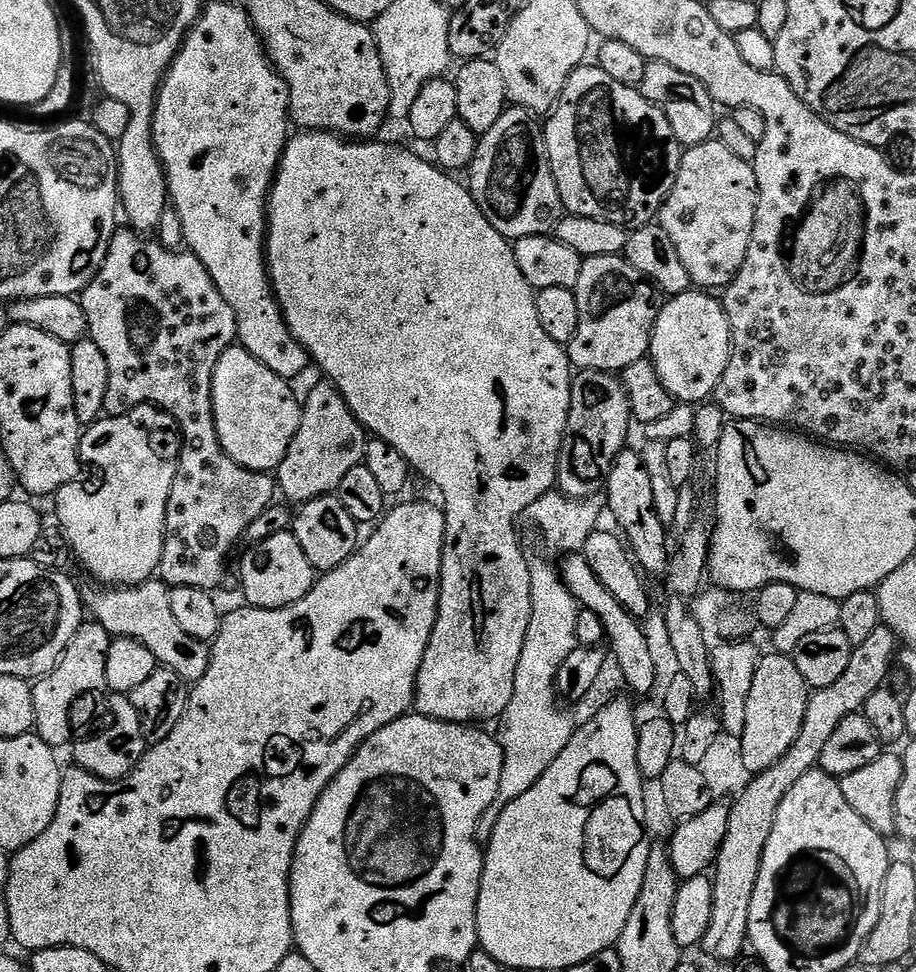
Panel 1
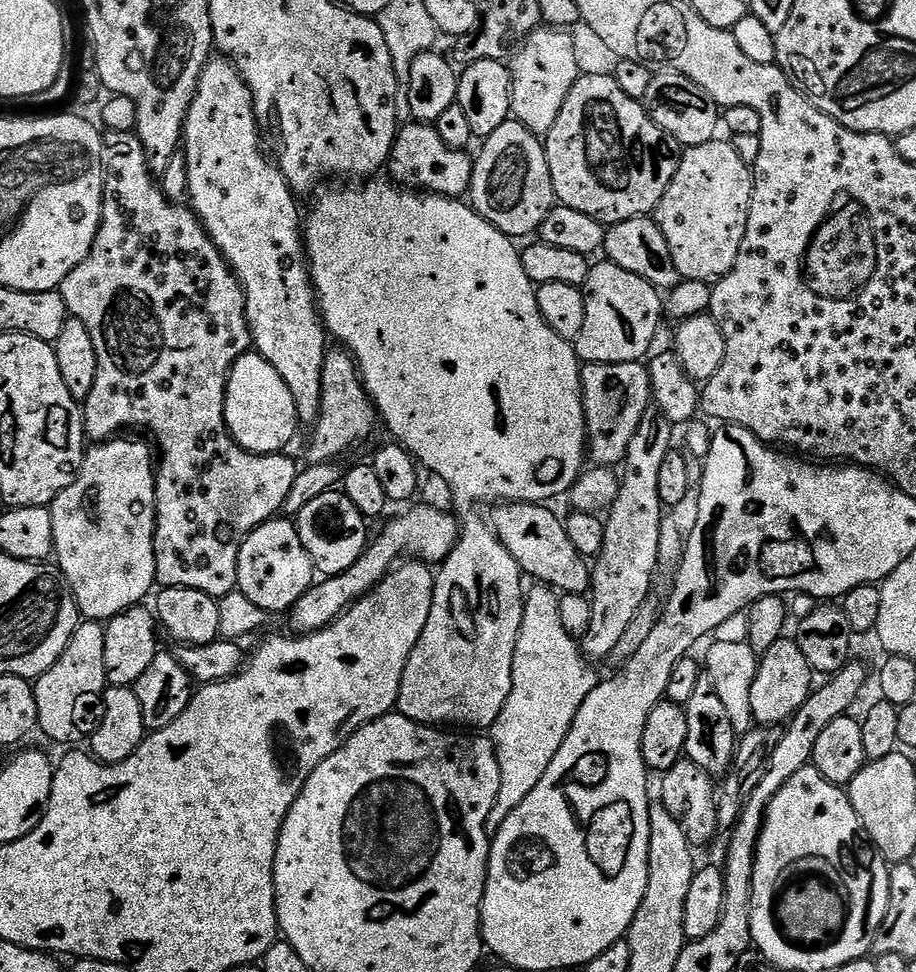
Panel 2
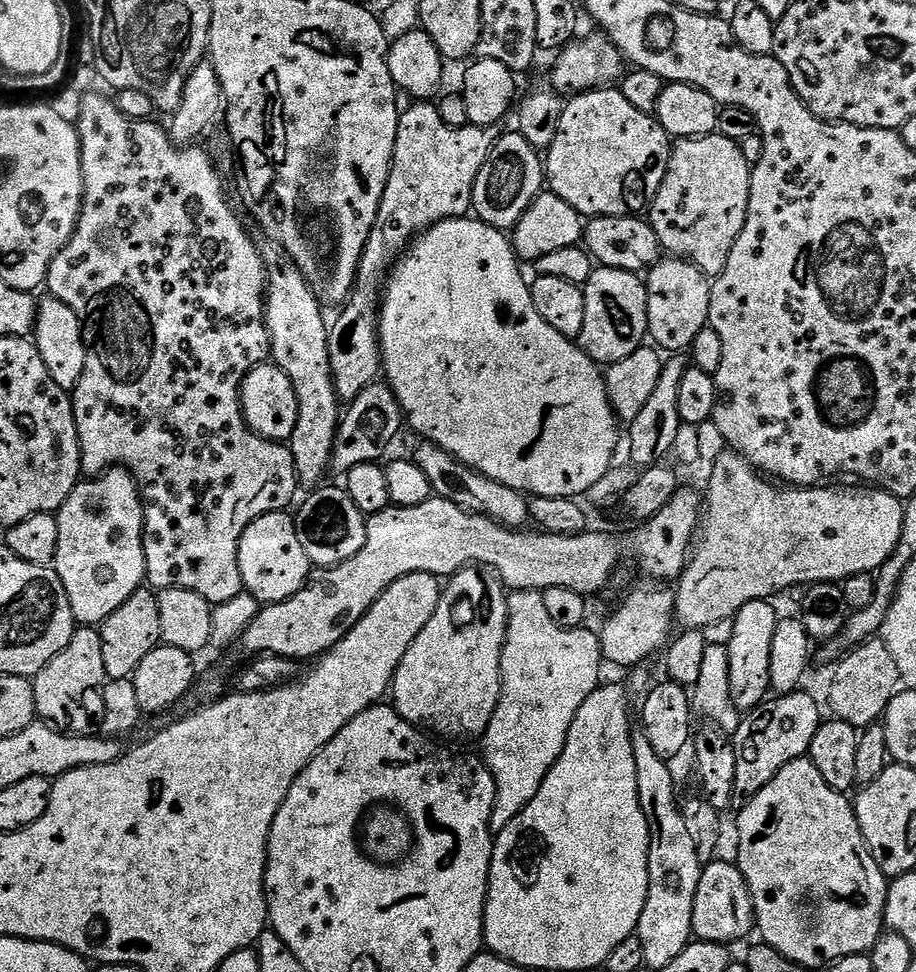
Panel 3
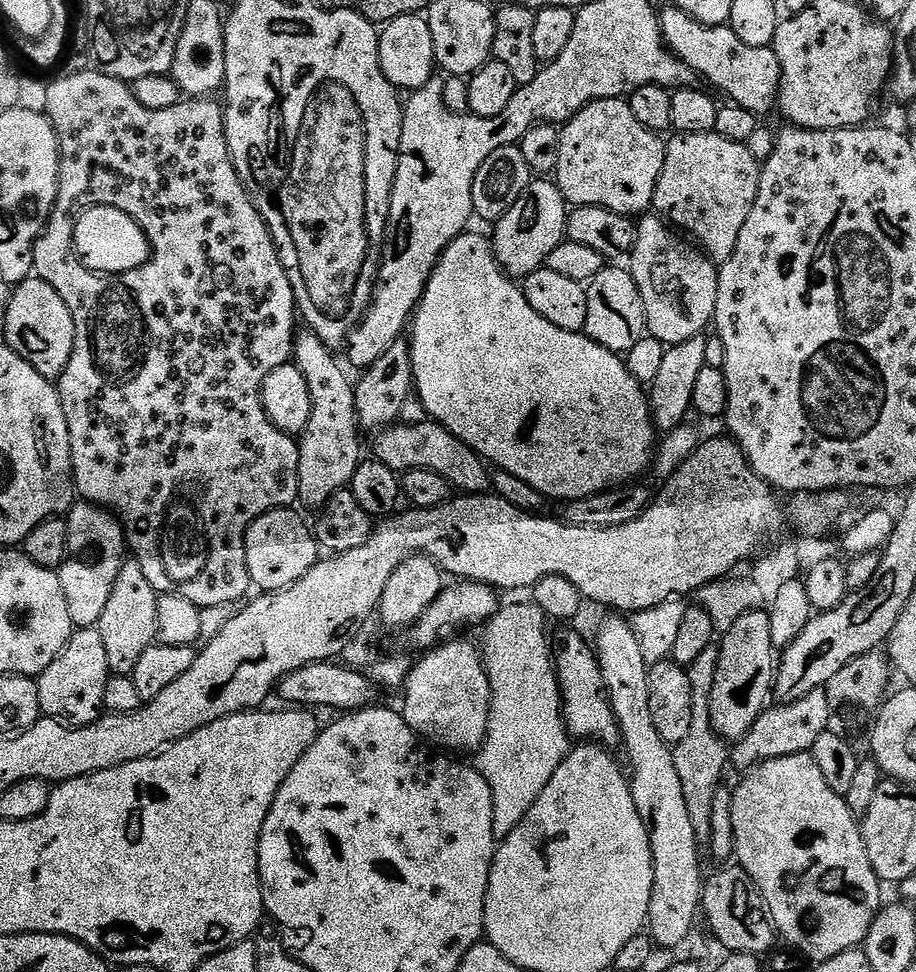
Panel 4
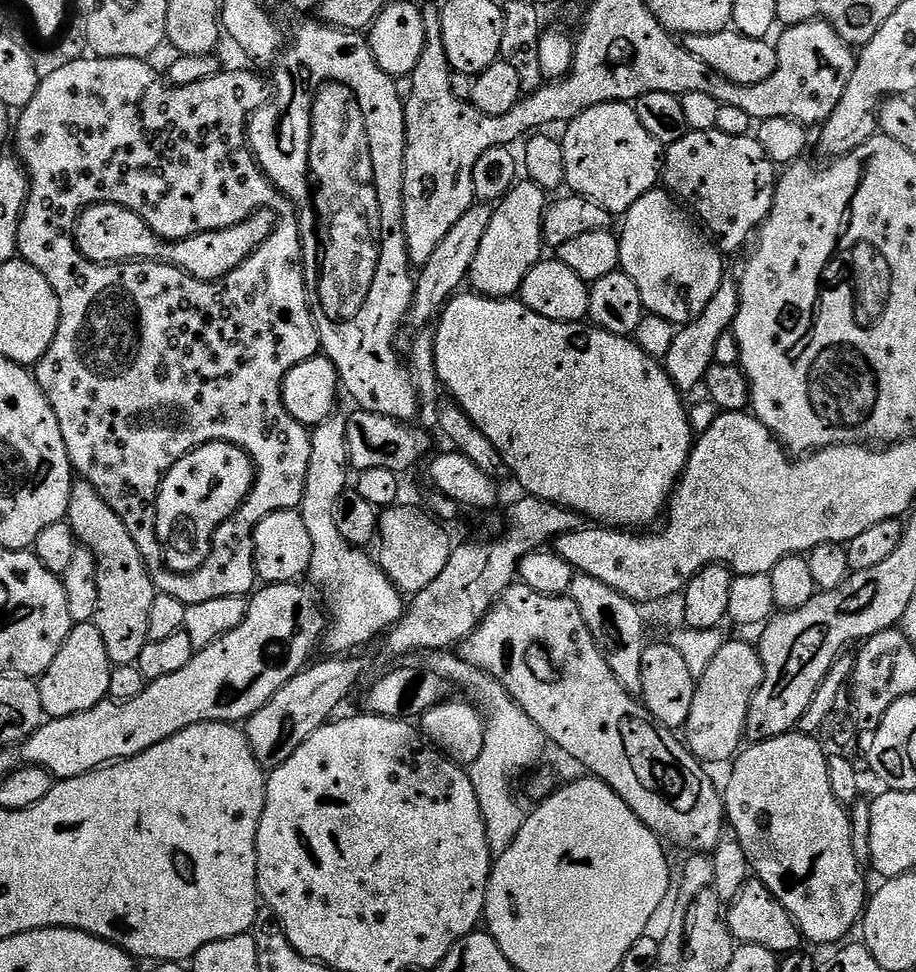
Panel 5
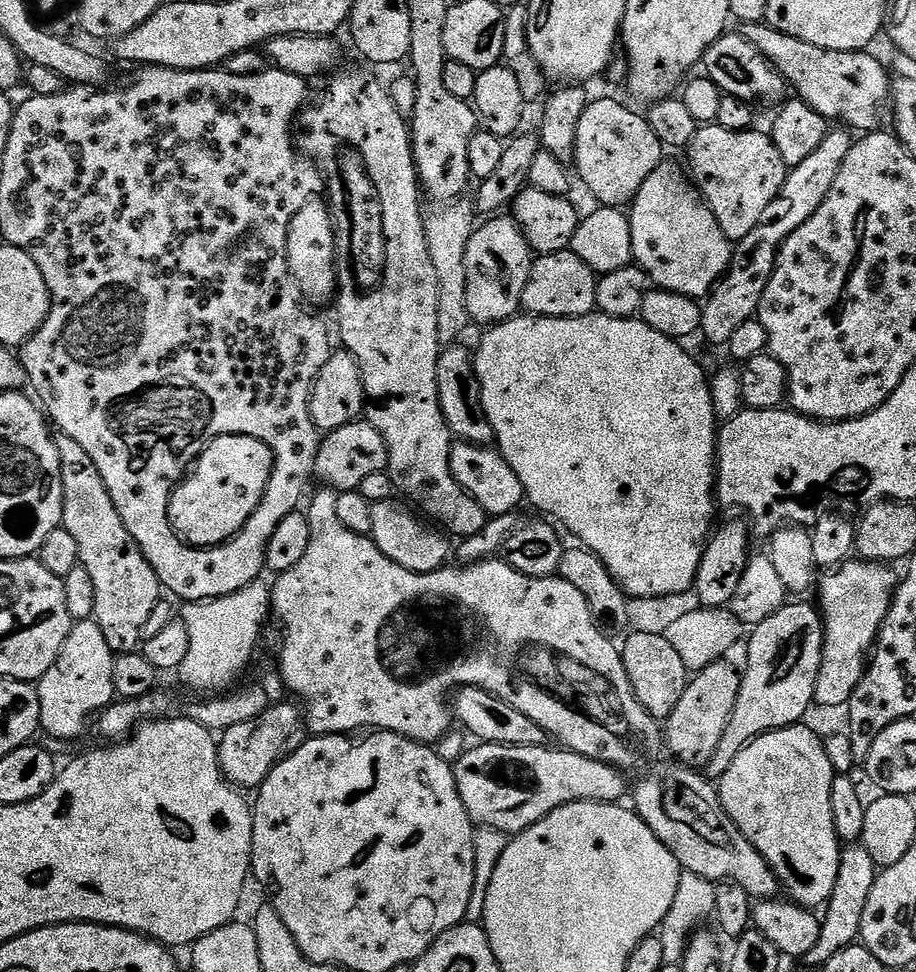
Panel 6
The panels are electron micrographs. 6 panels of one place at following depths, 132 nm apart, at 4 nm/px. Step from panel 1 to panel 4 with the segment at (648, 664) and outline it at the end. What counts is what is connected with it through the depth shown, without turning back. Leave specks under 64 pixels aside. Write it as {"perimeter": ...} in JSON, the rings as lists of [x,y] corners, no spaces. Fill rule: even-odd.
{"perimeter":[[[397,422],[375,433],[375,459],[380,460],[390,470],[403,474],[414,470],[437,472],[457,493],[484,494],[490,488],[490,468],[485,461],[476,455],[475,450],[463,444],[450,430],[435,422],[420,425],[406,425]],[[457,488],[457,490],[456,490]]]}

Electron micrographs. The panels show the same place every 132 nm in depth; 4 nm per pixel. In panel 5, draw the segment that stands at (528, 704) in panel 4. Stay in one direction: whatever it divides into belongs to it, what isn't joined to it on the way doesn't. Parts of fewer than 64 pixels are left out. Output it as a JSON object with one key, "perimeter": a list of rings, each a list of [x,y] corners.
{"perimeter":[[[441,650],[421,655],[418,666],[422,670],[430,670],[430,674],[438,674],[453,685],[462,684],[470,688],[477,696],[477,701],[484,700],[483,707],[492,714],[487,717],[484,730],[482,754],[467,769],[470,782],[474,786],[474,794],[478,794],[478,802],[482,810],[482,822],[486,822],[486,842],[490,846],[493,857],[500,856],[510,850],[510,842],[518,838],[518,830],[522,830],[526,808],[515,800],[516,788],[512,785],[512,772],[520,772],[523,768],[532,768],[544,756],[546,741],[542,730],[522,710],[514,697],[494,679],[489,672],[476,668],[465,661],[464,657],[452,650]]]}

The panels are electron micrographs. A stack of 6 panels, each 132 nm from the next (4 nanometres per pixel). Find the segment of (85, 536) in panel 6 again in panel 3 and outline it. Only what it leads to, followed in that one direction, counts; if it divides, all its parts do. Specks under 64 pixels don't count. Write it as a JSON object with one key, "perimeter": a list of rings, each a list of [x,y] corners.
{"perimeter":[[[142,586],[110,618],[106,618],[98,628],[102,638],[102,658],[106,666],[108,680],[127,680],[138,670],[138,665],[150,650],[161,647],[162,617],[158,615],[158,595],[153,589]]]}

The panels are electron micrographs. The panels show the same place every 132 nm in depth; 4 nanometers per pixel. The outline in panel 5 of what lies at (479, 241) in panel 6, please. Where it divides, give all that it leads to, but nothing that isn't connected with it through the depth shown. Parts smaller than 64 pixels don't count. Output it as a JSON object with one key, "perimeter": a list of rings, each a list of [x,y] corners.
{"perimeter":[[[520,182],[495,205],[490,218],[490,230],[486,230],[482,246],[478,246],[478,254],[474,254],[472,268],[468,271],[471,287],[479,295],[489,298],[515,297],[528,271],[540,263],[540,251],[546,248],[544,210],[550,203],[549,197],[544,196],[547,196],[545,189],[531,182]]]}

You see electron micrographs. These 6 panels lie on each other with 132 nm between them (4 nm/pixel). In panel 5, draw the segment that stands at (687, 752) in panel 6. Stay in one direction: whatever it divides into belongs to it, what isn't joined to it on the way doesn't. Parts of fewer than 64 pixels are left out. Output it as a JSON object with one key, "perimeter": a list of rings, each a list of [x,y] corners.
{"perimeter":[[[729,639],[722,650],[714,654],[714,662],[706,666],[706,674],[697,679],[694,706],[690,706],[686,725],[686,747],[697,760],[708,766],[727,765],[741,751],[748,730],[750,702],[758,686],[762,686],[763,677],[762,658],[755,643]]]}

